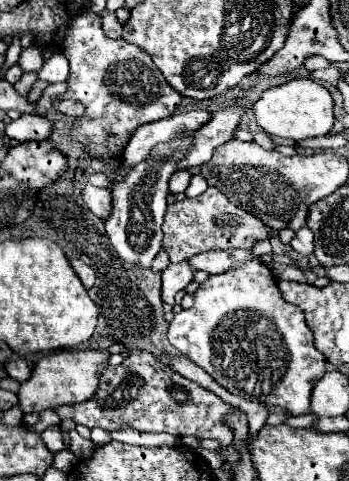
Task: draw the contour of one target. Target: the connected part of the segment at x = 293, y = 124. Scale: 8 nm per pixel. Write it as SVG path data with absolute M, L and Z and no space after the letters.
M295 78L285 84L273 86L263 92L263 96L253 104L253 112L261 130L273 136L305 140L315 136L325 136L333 128L333 98L325 86L311 78Z

